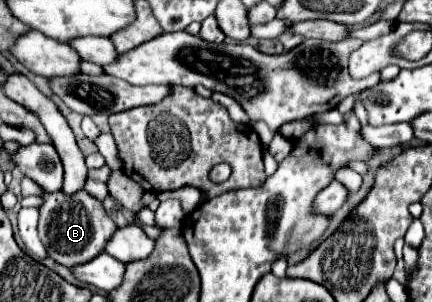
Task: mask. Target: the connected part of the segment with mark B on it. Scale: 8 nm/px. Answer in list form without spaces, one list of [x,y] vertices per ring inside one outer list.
[[[24,177],[22,181],[22,197],[24,195],[42,195],[44,205],[40,207],[40,223],[38,233],[40,239],[48,251],[48,257],[52,257],[56,263],[72,267],[82,265],[84,261],[90,261],[92,257],[100,255],[104,251],[106,241],[110,241],[112,233],[116,231],[114,221],[106,215],[100,201],[90,197],[84,189],[74,193],[72,197],[64,195],[62,191],[56,193],[44,193],[36,183]]]

